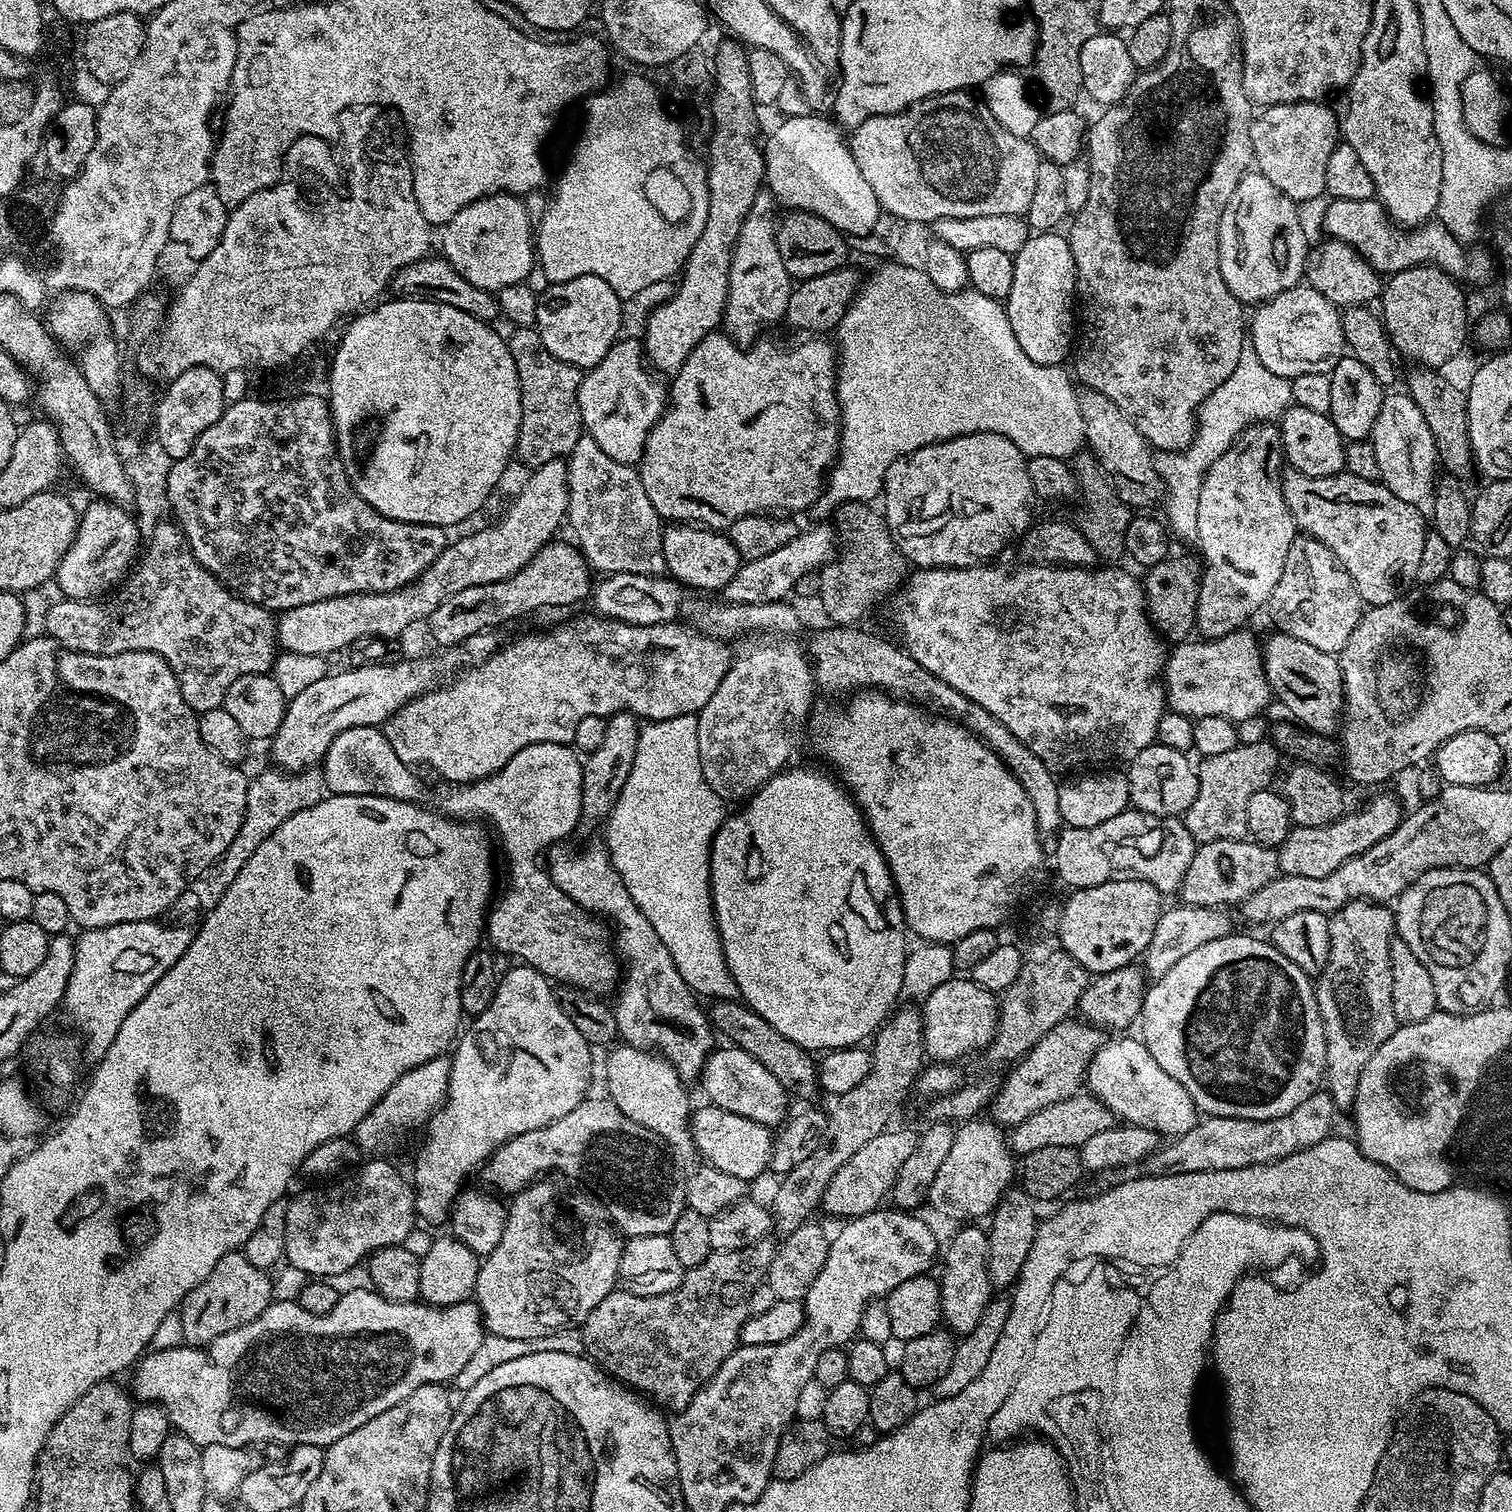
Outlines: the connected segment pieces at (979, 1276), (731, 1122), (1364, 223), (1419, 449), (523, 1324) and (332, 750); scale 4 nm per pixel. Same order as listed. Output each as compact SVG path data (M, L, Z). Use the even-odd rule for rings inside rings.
M964 1226L952 1236L948 1249L943 1249L944 1273L938 1276L940 1285L940 1314L949 1332L957 1337L970 1334L978 1326L978 1318L992 1301L994 1289L988 1277L988 1234L980 1226Z
M715 1106L703 1107L697 1107L690 1117L692 1144L697 1153L713 1168L745 1182L758 1179L764 1171L767 1173L772 1163L773 1129L762 1122L742 1118L730 1110Z
M1333 200L1327 201L1328 209L1324 212L1324 228L1333 240L1346 242L1354 251L1360 252L1366 262L1376 272L1391 274L1410 270L1419 264L1433 264L1446 274L1466 279L1472 286L1484 286L1492 276L1492 260L1480 249L1480 246L1469 250L1461 244L1446 226L1439 222L1418 224L1405 230L1385 212L1379 200Z
M1388 394L1383 397L1370 439L1378 458L1380 480L1386 487L1398 498L1402 498L1402 502L1419 505L1420 500L1427 501L1438 475L1436 447L1430 426L1426 426L1426 418L1422 418L1422 410L1418 410L1418 406L1407 394Z
M541 1178L535 1184L529 1184L528 1187L520 1189L511 1197L512 1204L510 1200L507 1205L508 1217L506 1218L506 1230L502 1230L502 1239L499 1240L498 1246L494 1246L494 1250L490 1250L490 1254L480 1261L474 1302L484 1315L485 1329L494 1335L512 1339L536 1339L551 1332L579 1329L584 1319L590 1314L590 1310L594 1310L594 1306L598 1306L598 1302L602 1302L602 1298L606 1298L606 1294L610 1294L617 1287L620 1278L620 1259L625 1245L621 1233L605 1217L604 1221L602 1217L596 1216L596 1204L590 1197L563 1192L552 1180L555 1179Z
M374 724L342 730L326 750L322 771L325 789L334 796L385 796L413 802L425 799L423 782L398 754L394 754L394 746L390 746L385 733Z

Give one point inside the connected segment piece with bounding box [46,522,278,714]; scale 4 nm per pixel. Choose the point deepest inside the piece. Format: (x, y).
(170, 605)

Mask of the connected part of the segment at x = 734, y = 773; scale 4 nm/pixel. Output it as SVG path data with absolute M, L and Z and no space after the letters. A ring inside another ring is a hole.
M719 603L702 609L697 614L695 623L708 635L715 636L721 641L729 642L728 640L734 639L735 636L744 636L744 641L740 644L740 653L738 651L735 653L718 690L714 690L710 702L706 702L706 706L700 709L696 716L698 754L702 762L702 774L714 790L714 794L718 794L725 802L731 800L744 802L755 794L756 789L762 787L765 780L776 775L791 761L788 759L792 756L792 747L795 746L800 731L806 728L805 721L813 711L811 710L813 665L802 640L800 644L799 638L796 637L800 632L800 616L791 608L791 603Z

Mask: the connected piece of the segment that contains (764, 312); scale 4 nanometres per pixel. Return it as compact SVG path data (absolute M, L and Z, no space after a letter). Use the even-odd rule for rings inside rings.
M761 190L754 198L754 206L750 206L750 214L746 214L742 222L742 230L732 250L732 265L728 275L728 305L724 307L722 321L723 331L741 346L753 343L767 324L783 321L788 309L794 281L780 257L776 241L777 227L776 198L771 192Z

